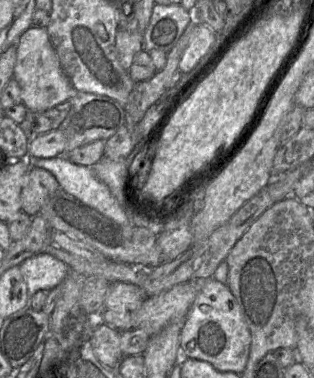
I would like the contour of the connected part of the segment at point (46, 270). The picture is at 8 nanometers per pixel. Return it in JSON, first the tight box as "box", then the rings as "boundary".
{"box":[19,253,69,307],"boundary":[[[40,253],[24,260],[19,269],[27,286],[27,307],[38,290],[49,292],[69,273],[69,267],[54,256]]]}

